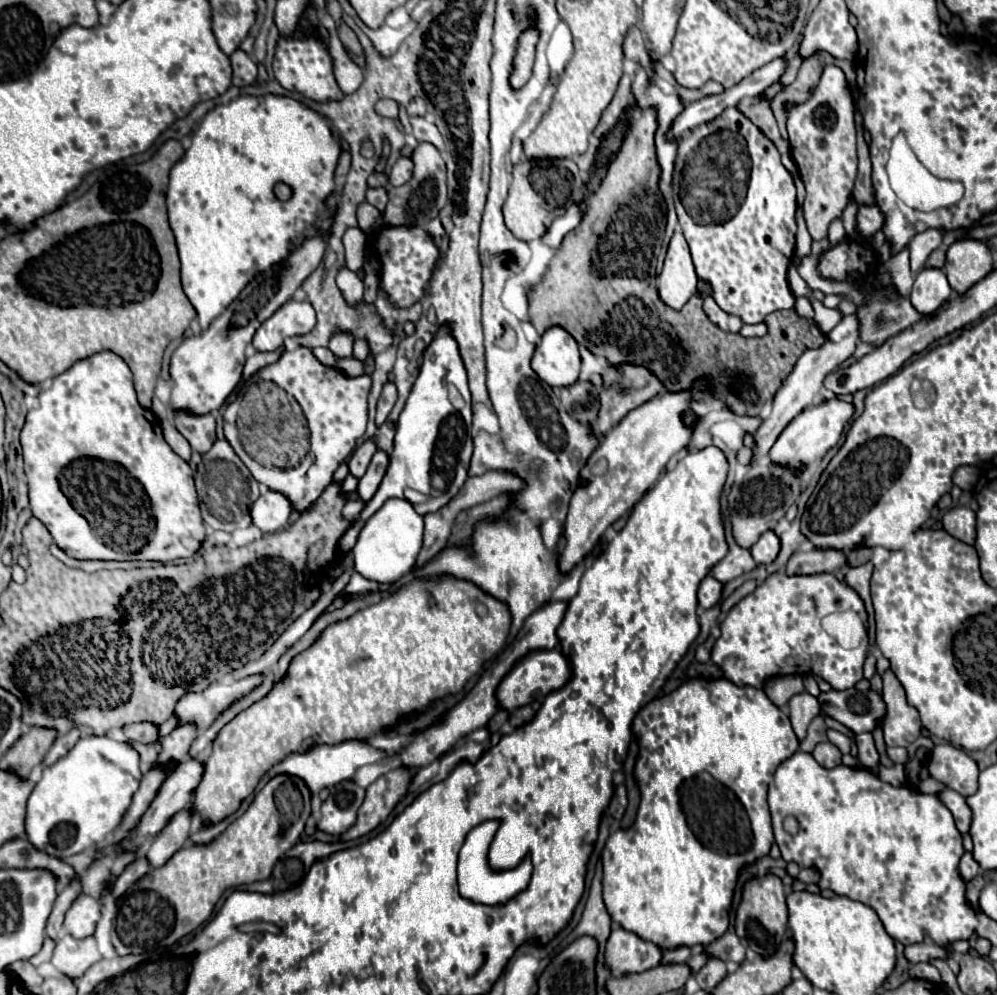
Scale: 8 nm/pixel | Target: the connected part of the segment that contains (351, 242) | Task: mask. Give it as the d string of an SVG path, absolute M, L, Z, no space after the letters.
M348 229L344 235L344 247L346 247L346 267L350 271L358 271L364 265L364 247L366 247L366 235L360 229Z

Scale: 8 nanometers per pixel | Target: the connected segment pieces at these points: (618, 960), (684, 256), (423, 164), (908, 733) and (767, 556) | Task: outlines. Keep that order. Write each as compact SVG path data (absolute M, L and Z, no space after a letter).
M614 925L606 943L604 967L614 975L622 977L628 973L642 973L660 963L662 949L654 943L640 939L638 935Z
M678 227L670 239L664 267L658 277L660 299L672 309L682 309L682 305L696 293L696 285L698 279L692 267L688 243Z
M420 143L414 149L412 161L414 161L412 179L404 187L388 189L390 201L384 213L386 225L392 225L392 227L426 225L432 217L436 217L436 213L440 213L440 209L446 203L446 167L444 167L444 159L440 151L436 151L436 147L432 147L430 143Z
M886 671L882 675L884 689L882 699L886 705L882 729L884 729L884 741L888 747L908 747L912 741L920 737L920 717L916 715L916 709L906 703L904 689L900 687L898 679L892 675L892 671Z
M766 531L760 539L750 547L750 553L756 563L772 563L780 551L780 539L774 531Z

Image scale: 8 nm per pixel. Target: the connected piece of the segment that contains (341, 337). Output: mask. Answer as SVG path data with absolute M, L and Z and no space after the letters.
M338 331L330 337L330 343L328 343L328 349L336 355L336 357L352 357L352 343L354 343L354 337L352 333L348 331Z

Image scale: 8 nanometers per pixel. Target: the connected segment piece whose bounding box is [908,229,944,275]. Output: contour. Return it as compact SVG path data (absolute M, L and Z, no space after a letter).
M926 229L912 237L908 247L910 247L910 265L914 275L924 267L928 255L942 245L942 239L944 239L944 231L940 229Z

